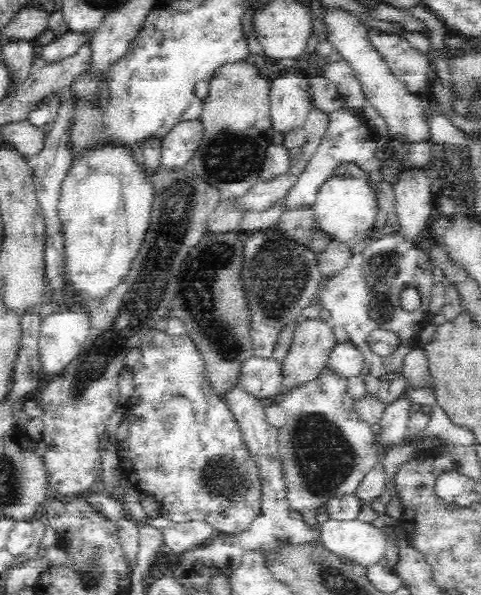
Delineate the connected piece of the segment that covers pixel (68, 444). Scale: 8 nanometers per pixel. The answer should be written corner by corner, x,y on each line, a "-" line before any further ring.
188,166
182,169
164,170
160,167
152,176
155,199
152,205
152,215
147,234
142,247
138,251
128,275
115,289
112,289
104,299
90,299
85,305
89,316
89,336
77,359
68,365
65,373
57,379
48,381
42,389
40,403
45,426
44,443
46,451
44,460
48,464
48,481
51,494
62,494
75,497
87,494
94,481
100,476
99,443
107,432
110,417
120,406
119,387
116,386
120,372
125,367
124,357
130,349
139,347
141,339
155,329
156,322
169,315
170,305
178,287
181,266
186,257
205,235
208,216
221,201
220,192
202,181
192,173

